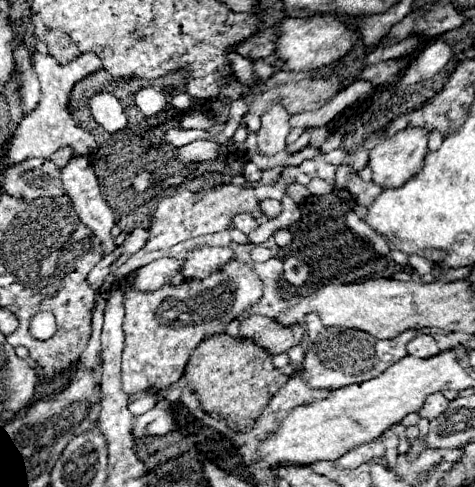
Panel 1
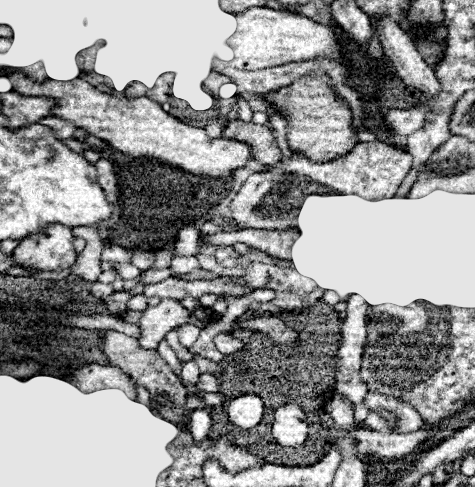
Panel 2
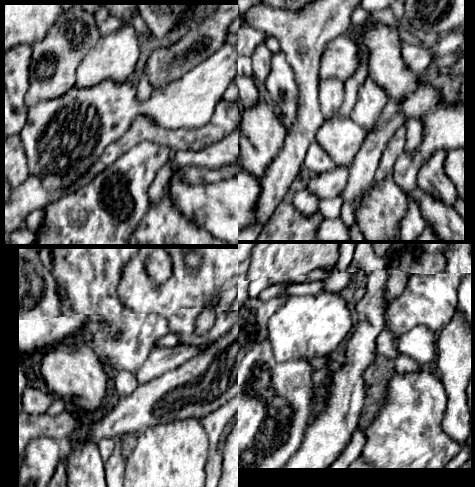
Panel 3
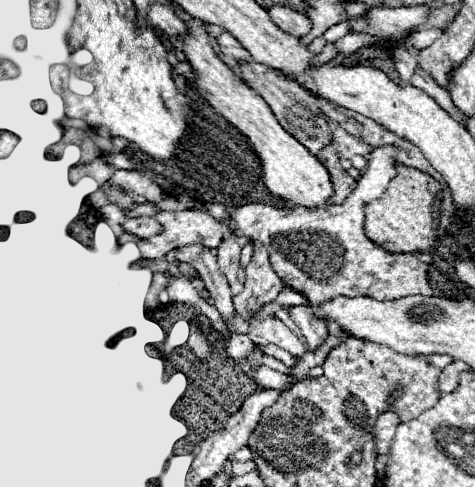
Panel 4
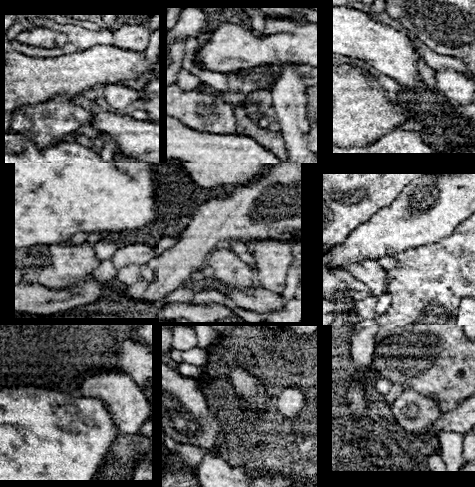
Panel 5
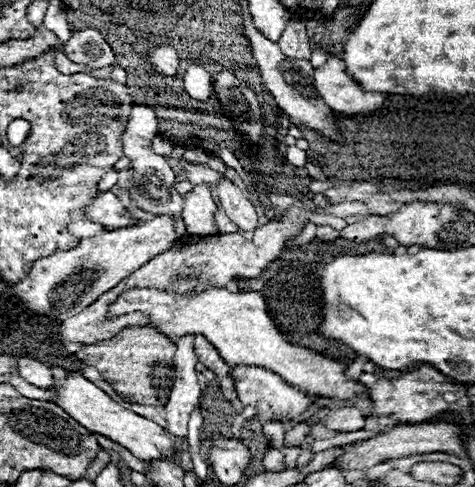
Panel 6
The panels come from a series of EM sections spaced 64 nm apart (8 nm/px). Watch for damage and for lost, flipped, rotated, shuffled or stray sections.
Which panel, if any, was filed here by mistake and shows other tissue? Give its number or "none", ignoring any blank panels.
3

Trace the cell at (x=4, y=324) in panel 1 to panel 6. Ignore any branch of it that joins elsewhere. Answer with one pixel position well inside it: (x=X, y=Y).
(x=7, y=166)

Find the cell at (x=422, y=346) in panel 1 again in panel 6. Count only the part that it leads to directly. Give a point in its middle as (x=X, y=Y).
(x=346, y=419)

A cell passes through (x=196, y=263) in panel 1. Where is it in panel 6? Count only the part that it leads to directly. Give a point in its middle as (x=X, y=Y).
(x=198, y=215)

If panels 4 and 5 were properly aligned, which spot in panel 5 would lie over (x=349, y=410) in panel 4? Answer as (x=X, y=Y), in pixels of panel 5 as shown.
(x=431, y=315)

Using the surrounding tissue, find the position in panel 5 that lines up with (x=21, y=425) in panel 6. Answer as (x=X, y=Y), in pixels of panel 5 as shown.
(x=471, y=24)

